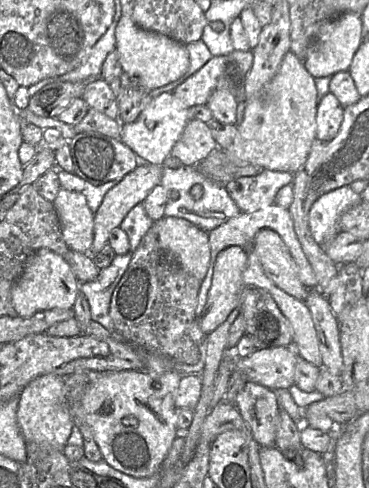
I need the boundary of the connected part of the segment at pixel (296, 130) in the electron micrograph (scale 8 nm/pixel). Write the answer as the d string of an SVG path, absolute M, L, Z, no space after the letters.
M289 51L260 96L245 102L244 116L231 145L226 149L216 147L195 165L197 171L222 184L233 180L233 167L248 164L258 165L264 170L295 174L306 162L317 129L315 79L305 69L303 61Z

